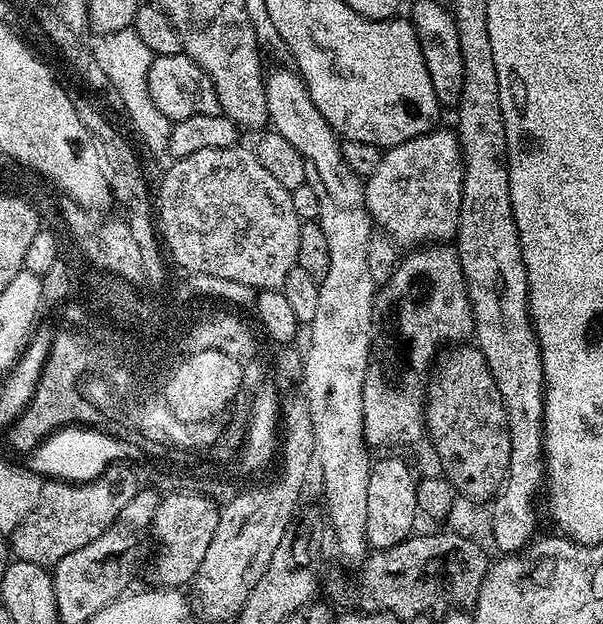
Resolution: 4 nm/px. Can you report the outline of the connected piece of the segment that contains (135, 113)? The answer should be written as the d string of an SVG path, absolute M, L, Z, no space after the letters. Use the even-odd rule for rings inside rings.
M133 27L119 28L117 32L107 32L97 37L98 41L92 44L92 51L96 62L106 69L110 79L112 92L122 99L122 104L126 107L126 116L130 119L130 124L142 135L142 140L154 152L167 151L166 143L170 137L172 122L156 110L156 102L148 94L148 70L155 58L154 53L144 46L144 42Z

